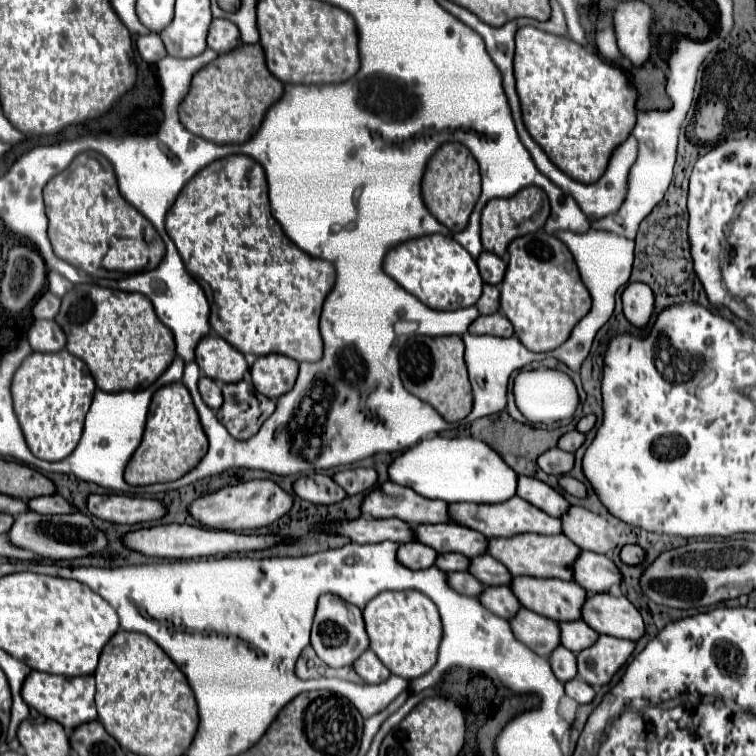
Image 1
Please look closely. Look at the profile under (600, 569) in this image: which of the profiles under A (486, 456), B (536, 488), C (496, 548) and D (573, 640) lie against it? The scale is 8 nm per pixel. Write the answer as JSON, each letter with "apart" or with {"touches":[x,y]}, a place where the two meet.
{"A":"apart","B":"apart","C":{"touches":[572,565]},"D":"apart"}

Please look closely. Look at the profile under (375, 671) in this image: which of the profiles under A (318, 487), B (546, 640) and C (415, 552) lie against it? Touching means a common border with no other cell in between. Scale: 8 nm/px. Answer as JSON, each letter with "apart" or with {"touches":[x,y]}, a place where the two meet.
{"A":"apart","B":"apart","C":"apart"}

